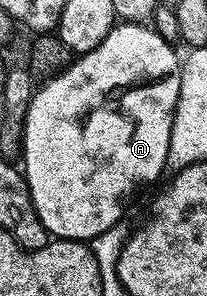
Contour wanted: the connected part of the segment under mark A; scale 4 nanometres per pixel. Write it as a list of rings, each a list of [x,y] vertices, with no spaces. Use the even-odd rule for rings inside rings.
[[[118,23],[95,46],[95,50],[82,52],[64,70],[56,73],[52,78],[46,79],[41,89],[39,87],[32,93],[32,100],[24,109],[24,135],[23,135],[23,171],[25,181],[31,190],[31,202],[39,214],[39,222],[49,232],[50,237],[59,240],[79,240],[82,242],[92,242],[96,236],[102,236],[107,230],[118,227],[122,223],[121,211],[124,210],[124,200],[132,194],[136,188],[141,188],[144,184],[149,184],[152,180],[157,180],[161,176],[161,171],[166,171],[169,163],[169,147],[171,146],[171,126],[173,125],[173,115],[179,102],[179,90],[181,89],[181,66],[182,57],[177,57],[177,52],[156,32],[149,28],[148,23],[126,24]]]

